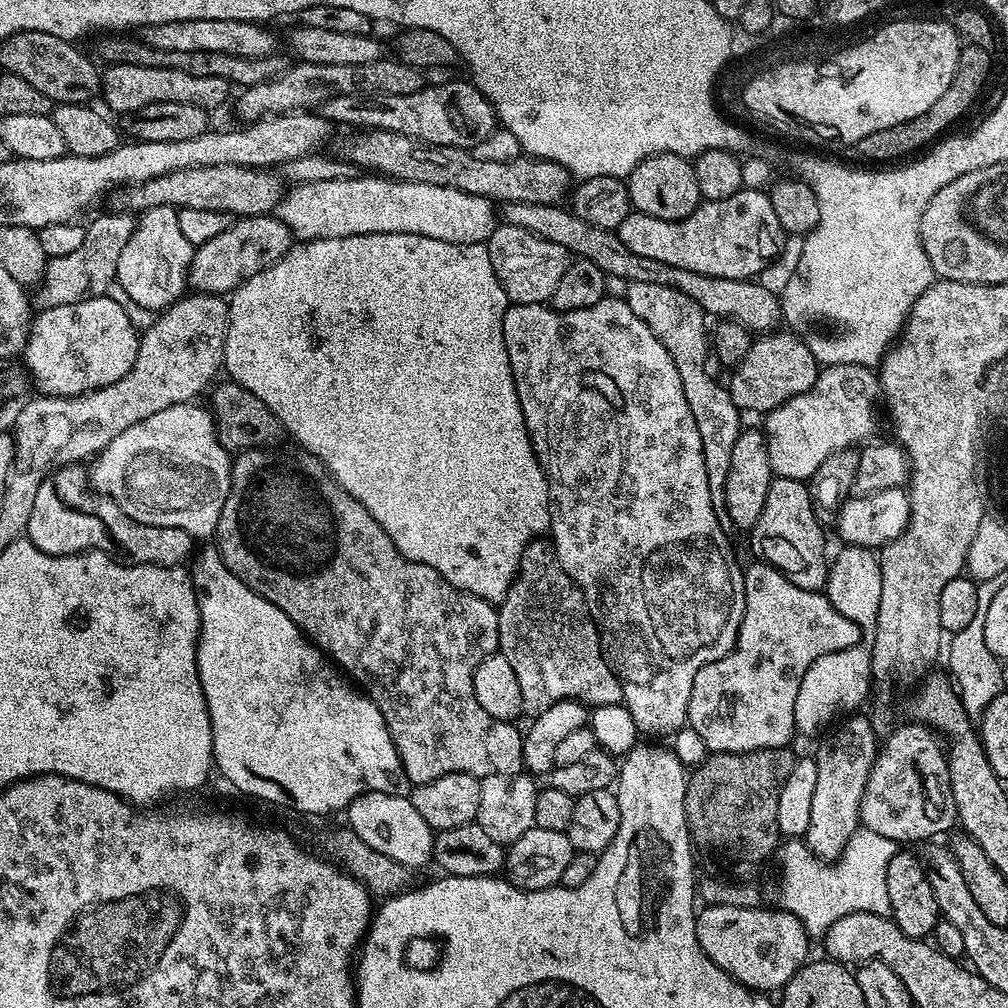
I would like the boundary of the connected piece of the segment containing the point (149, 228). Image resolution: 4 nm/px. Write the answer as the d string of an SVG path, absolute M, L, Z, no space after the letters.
M152 207L141 213L118 260L115 279L134 302L155 312L176 303L185 293L188 268L196 249L183 237L177 214L172 207Z

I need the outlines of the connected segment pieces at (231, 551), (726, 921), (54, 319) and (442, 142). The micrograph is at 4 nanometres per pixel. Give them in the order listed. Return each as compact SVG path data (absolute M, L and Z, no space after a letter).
M280 446L267 448L245 448L232 462L232 490L228 493L222 506L222 514L218 518L218 526L214 533L214 547L222 554L224 564L250 590L254 590L262 598L274 602L286 618L290 618L300 627L300 631L327 654L382 710L382 718L390 730L390 738L398 750L401 766L406 770L409 781L413 785L425 784L434 778L442 778L446 774L465 772L477 778L486 776L518 776L525 771L524 737L515 723L498 718L490 718L482 706L478 706L478 698L474 694L474 670L487 656L499 649L498 611L491 603L478 598L469 592L458 590L438 570L426 566L422 562L414 562L406 558L390 542L390 534L374 522L370 510L355 500L344 487L328 472L324 463L309 452L295 450L283 452Z
M709 904L696 912L696 937L702 950L726 974L730 974L740 984L753 992L775 993L783 989L784 984L809 959L808 943L810 937L803 922L792 912L778 910L767 912L764 906L743 908L742 906Z
M106 295L91 296L87 300L74 302L73 305L54 306L52 309L41 311L39 315L33 319L28 329L28 345L25 346L22 353L22 363L29 373L40 375L39 391L44 394L52 394L58 396L85 396L88 392L98 390L102 386L110 386L114 382L118 382L118 378L122 378L134 366L134 358L138 358L138 346L140 345L140 336L138 331L127 317L126 310L122 305L112 301Z
M455 78L444 85L427 85L414 94L341 94L321 104L318 112L336 126L349 124L352 130L381 128L438 146L470 150L482 142L482 138L496 131L498 121L492 103L476 89L475 84L464 80Z

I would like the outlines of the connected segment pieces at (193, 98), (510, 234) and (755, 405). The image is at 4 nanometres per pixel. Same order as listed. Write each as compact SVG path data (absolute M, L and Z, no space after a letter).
M109 64L100 77L100 90L109 113L127 114L154 102L186 102L190 106L215 110L227 102L230 85L222 78L198 78L198 74L186 74L177 68Z
M501 223L493 230L486 245L489 250L493 272L514 304L543 304L551 301L562 274L566 274L570 263L570 253L558 242L544 240L513 224Z
M776 330L751 341L749 352L736 365L731 373L732 381L727 381L726 387L737 408L745 413L767 414L792 396L810 390L817 375L818 365L814 354L808 349L807 339L788 330Z

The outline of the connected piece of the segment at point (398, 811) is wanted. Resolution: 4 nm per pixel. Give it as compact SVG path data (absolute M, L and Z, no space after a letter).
M364 792L346 809L347 827L353 828L370 846L370 850L378 850L378 854L386 854L394 862L402 862L402 866L419 870L433 863L432 847L436 841L433 828L428 825L426 818L414 810L408 796L391 796L381 792Z

